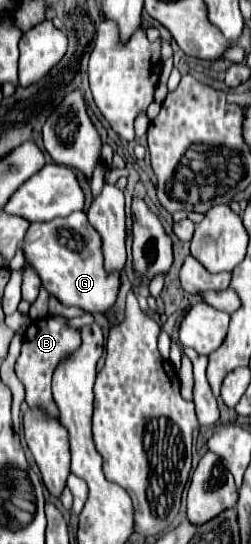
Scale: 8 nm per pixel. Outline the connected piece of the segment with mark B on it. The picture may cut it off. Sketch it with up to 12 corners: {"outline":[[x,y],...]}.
{"outline":[[62,315],[26,329],[16,375],[28,407],[58,419],[52,373],[78,351]]}

